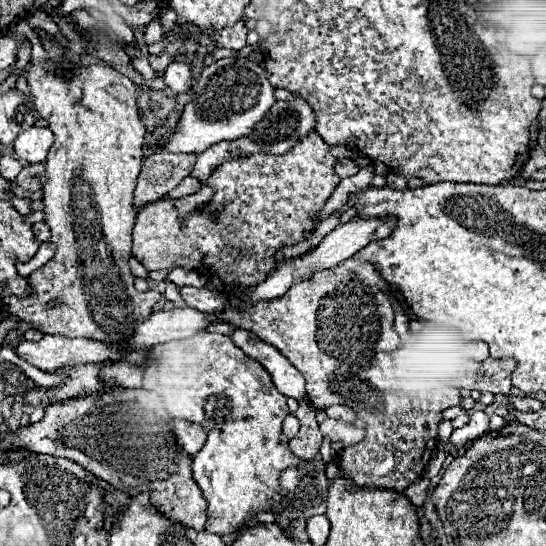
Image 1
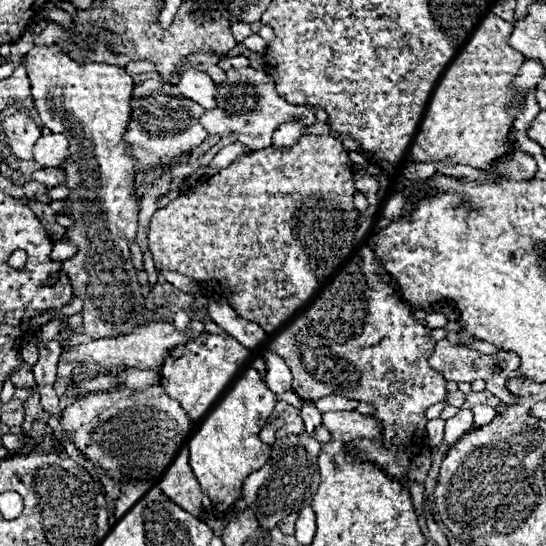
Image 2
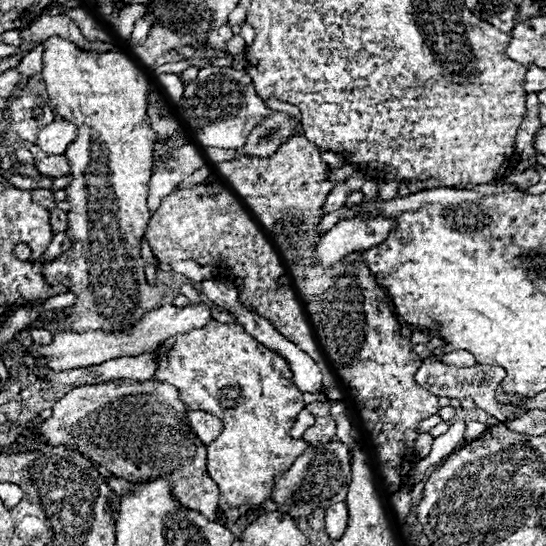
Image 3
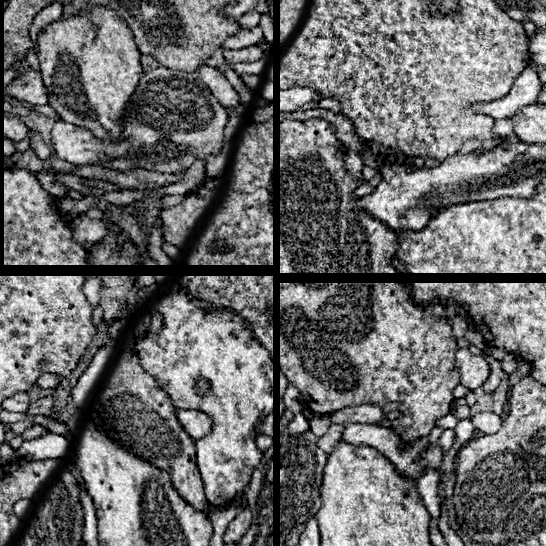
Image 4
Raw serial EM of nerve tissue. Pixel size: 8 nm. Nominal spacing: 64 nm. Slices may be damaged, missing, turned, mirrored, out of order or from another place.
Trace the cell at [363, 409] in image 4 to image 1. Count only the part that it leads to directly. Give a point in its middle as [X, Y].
[343, 413]

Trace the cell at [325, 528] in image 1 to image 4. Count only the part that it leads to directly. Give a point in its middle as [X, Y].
[309, 542]

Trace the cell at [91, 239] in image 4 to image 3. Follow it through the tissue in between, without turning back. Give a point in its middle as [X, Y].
[60, 244]

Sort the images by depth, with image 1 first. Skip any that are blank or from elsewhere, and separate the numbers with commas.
1, 3, 2, 4

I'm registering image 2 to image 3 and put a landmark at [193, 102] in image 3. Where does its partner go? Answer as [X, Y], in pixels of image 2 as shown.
[217, 99]

